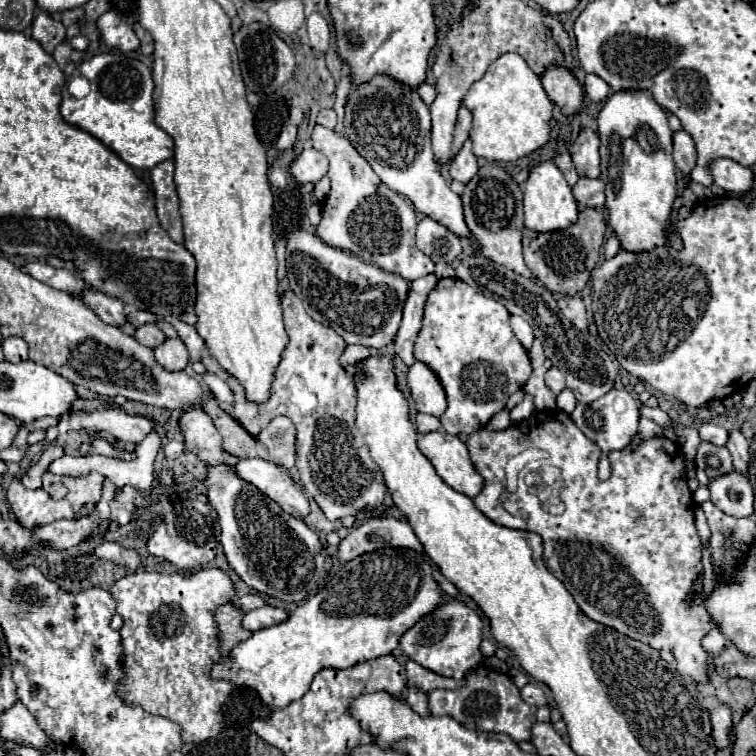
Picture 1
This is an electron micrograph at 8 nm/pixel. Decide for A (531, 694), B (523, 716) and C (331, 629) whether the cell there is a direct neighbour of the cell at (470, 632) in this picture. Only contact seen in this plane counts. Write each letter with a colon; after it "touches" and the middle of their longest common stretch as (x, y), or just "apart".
A: apart
B: touches (472, 669)
C: touches (419, 620)

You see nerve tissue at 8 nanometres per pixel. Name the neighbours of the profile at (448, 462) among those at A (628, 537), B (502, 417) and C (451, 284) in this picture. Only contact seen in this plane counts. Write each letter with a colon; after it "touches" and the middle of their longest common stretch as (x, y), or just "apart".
A: touches (476, 468)
B: apart
C: touches (449, 433)

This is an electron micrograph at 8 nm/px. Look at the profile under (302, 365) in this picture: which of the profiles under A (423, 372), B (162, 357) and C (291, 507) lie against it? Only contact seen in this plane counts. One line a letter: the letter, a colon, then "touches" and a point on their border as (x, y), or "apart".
A: apart
B: touches (187, 348)
C: touches (303, 488)

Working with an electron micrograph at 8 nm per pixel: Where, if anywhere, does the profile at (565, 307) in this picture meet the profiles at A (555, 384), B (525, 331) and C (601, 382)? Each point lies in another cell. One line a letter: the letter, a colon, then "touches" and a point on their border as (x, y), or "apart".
A: apart
B: apart
C: touches (567, 318)

